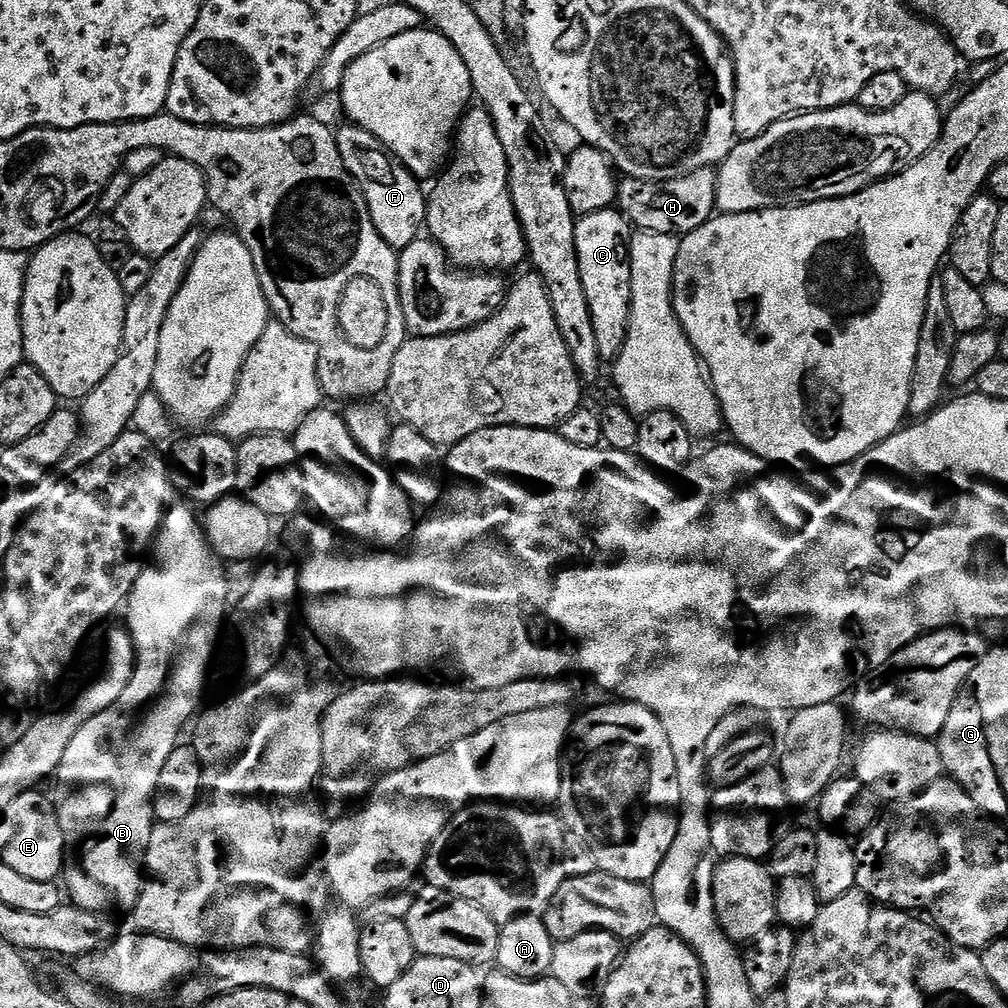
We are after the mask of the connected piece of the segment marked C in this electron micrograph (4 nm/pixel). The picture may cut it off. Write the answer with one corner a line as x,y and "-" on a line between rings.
615,207
603,208
580,216
574,230
574,246
578,250
578,270
582,274
582,287
586,290
586,302
590,305
590,322
594,322
594,339
598,341
598,354
604,362
615,361
628,337
628,323
632,309
632,275
630,274
628,246
633,235
633,225
629,224
624,213

